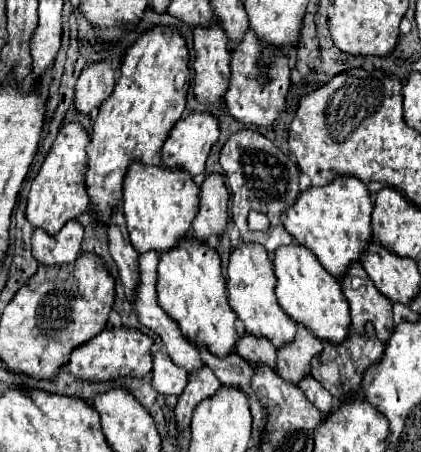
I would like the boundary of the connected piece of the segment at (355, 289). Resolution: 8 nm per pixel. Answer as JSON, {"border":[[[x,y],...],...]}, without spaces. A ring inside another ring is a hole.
{"border":[[[354,264],[340,282],[350,304],[354,330],[364,336],[364,326],[372,322],[376,338],[386,344],[386,340],[390,340],[390,332],[394,332],[392,302],[376,290],[374,282],[360,264]]]}

